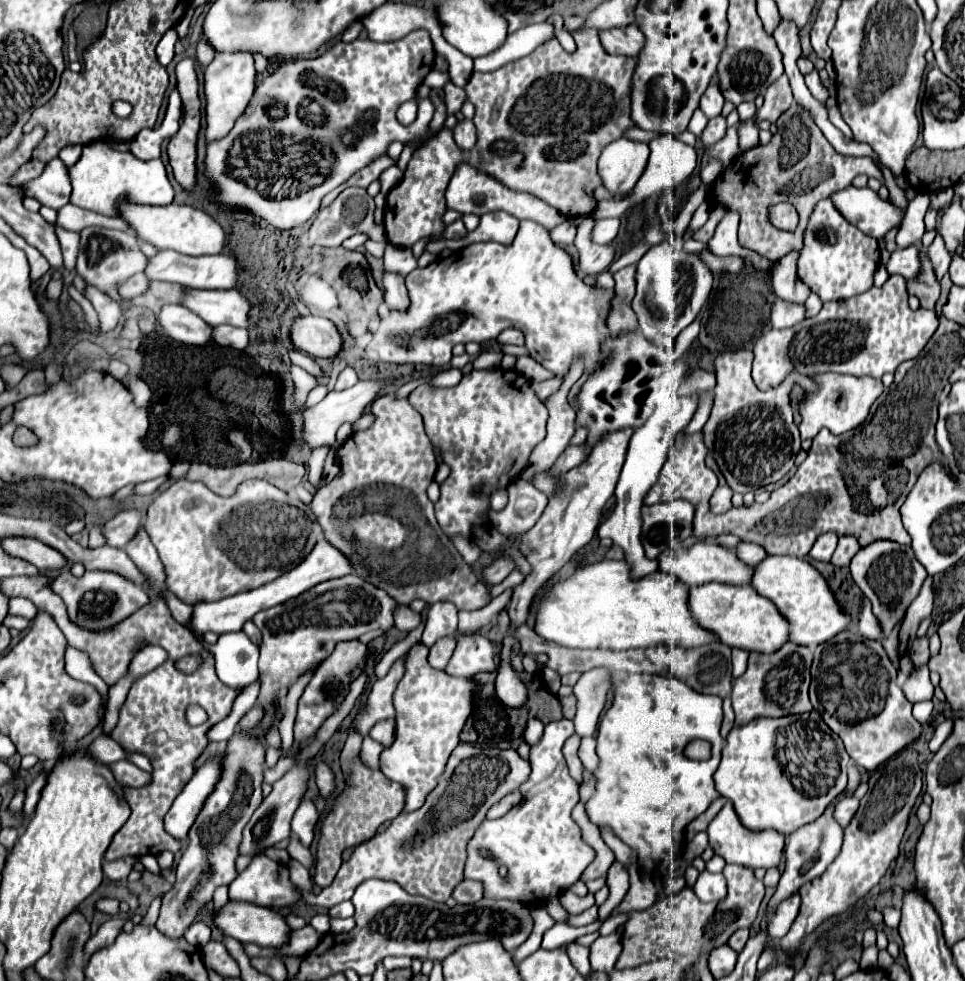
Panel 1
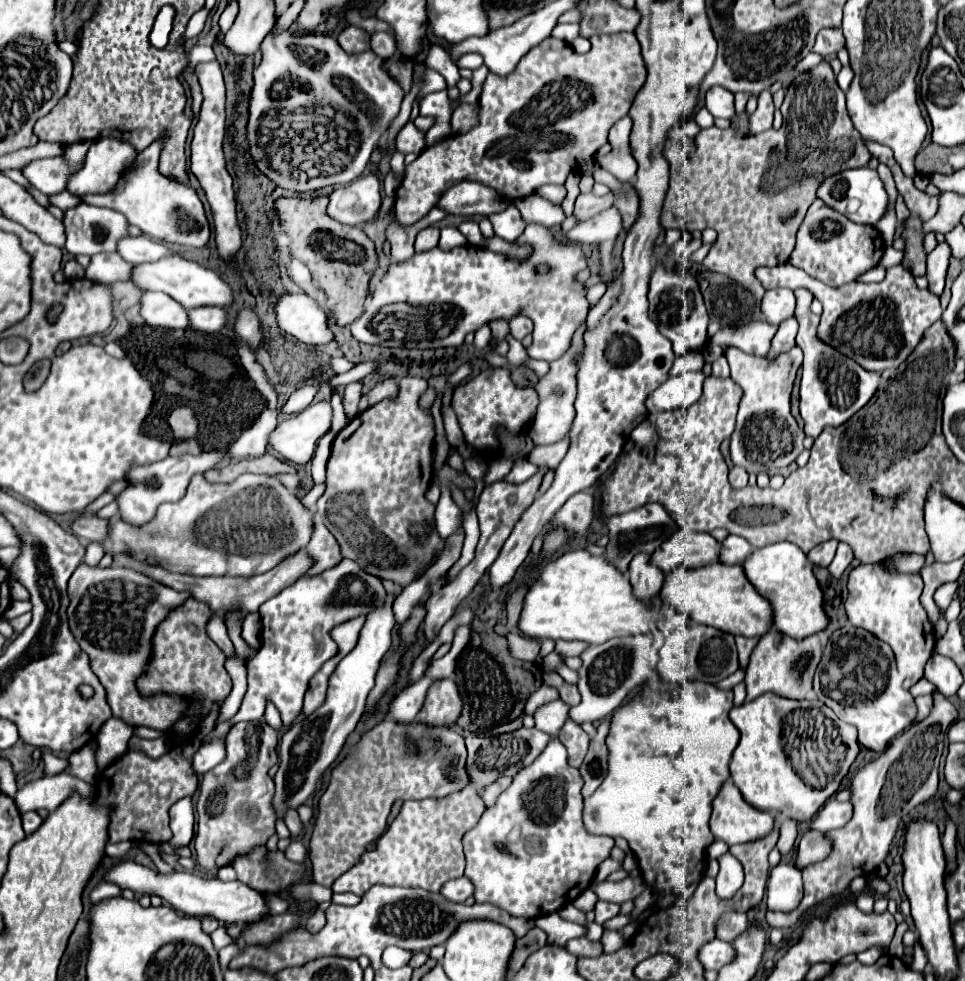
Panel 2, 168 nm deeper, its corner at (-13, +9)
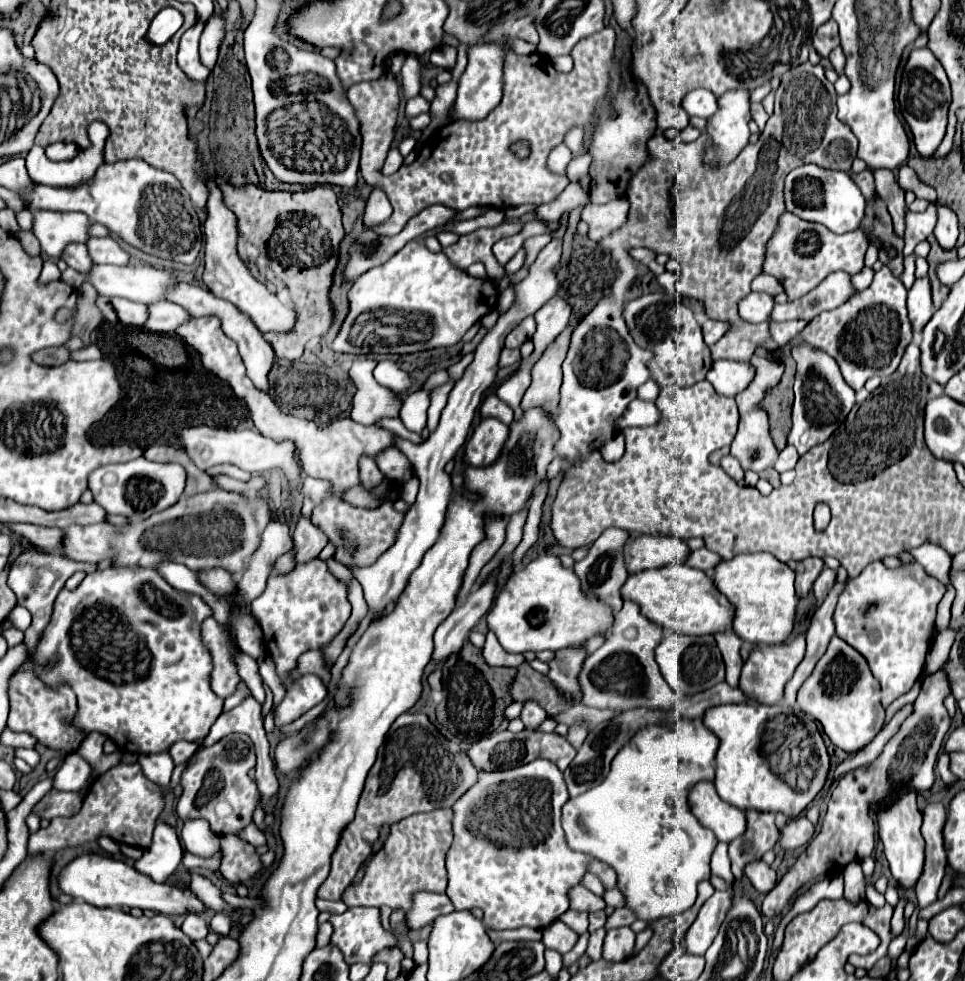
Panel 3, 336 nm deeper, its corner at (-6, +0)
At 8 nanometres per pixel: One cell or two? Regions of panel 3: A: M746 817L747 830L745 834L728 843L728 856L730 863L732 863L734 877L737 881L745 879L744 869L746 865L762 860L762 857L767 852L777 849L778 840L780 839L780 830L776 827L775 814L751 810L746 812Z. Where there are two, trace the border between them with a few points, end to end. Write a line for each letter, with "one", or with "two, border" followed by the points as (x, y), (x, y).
A: one

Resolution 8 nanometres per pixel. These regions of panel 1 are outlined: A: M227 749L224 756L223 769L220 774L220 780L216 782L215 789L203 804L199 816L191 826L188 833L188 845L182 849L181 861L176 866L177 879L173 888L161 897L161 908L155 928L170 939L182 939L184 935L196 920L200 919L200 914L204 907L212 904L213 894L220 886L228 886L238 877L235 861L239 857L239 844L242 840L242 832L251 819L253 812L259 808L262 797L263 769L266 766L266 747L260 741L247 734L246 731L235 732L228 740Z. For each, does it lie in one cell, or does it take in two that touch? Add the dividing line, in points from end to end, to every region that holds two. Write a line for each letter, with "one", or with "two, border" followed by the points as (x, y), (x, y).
A: one

